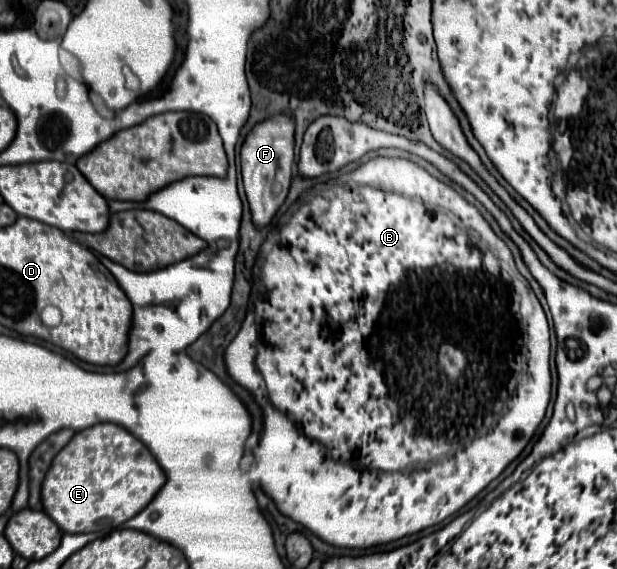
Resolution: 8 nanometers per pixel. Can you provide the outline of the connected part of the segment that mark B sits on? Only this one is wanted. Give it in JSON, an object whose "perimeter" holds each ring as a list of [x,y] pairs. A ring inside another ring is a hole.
{"perimeter":[[[372,157],[372,159],[368,159],[366,163],[358,165],[354,171],[345,172],[345,174],[342,172],[335,179],[331,178],[328,179],[328,181],[326,180],[325,182],[318,183],[312,190],[313,192],[310,193],[310,196],[309,191],[305,193],[306,196],[302,198],[302,203],[300,201],[299,206],[294,209],[294,213],[288,217],[288,221],[286,221],[284,225],[278,223],[274,229],[268,231],[266,243],[262,245],[264,260],[259,259],[256,263],[257,266],[255,264],[252,269],[254,274],[254,281],[252,284],[252,288],[254,288],[254,300],[258,296],[258,299],[254,301],[254,315],[256,315],[257,321],[254,321],[252,315],[248,315],[248,317],[244,319],[240,331],[238,331],[236,337],[230,341],[230,345],[224,349],[224,365],[226,365],[228,375],[230,375],[240,387],[244,387],[244,389],[254,397],[254,401],[262,407],[262,411],[264,411],[264,423],[262,423],[262,435],[260,435],[260,439],[258,439],[258,449],[256,452],[252,451],[253,457],[250,457],[250,469],[254,468],[254,470],[258,469],[259,471],[260,480],[258,483],[260,483],[260,489],[274,501],[274,505],[278,507],[278,511],[280,511],[284,517],[288,517],[288,519],[296,521],[298,525],[302,525],[304,529],[312,531],[318,539],[322,539],[322,541],[326,541],[326,543],[330,543],[330,545],[334,545],[334,547],[344,547],[344,549],[370,549],[370,547],[378,547],[378,545],[384,545],[384,543],[392,543],[392,541],[396,541],[396,539],[402,539],[402,537],[406,537],[406,535],[414,535],[414,533],[418,533],[418,531],[422,531],[422,529],[428,529],[428,527],[434,527],[434,525],[442,523],[446,517],[454,515],[460,507],[464,507],[470,499],[474,499],[482,489],[486,489],[486,487],[488,487],[488,485],[490,485],[490,483],[492,483],[492,481],[522,453],[522,451],[524,451],[524,447],[528,445],[528,441],[530,441],[532,435],[536,433],[538,425],[542,423],[544,413],[546,413],[550,401],[550,339],[548,339],[548,337],[550,337],[550,328],[540,302],[529,283],[515,267],[510,249],[508,249],[506,243],[490,229],[488,221],[480,215],[480,211],[478,211],[472,203],[468,203],[468,201],[466,201],[452,186],[436,179],[436,177],[432,177],[426,169],[422,169],[422,167],[416,165],[414,161],[404,159],[404,157]],[[499,267],[501,268],[502,280],[504,280],[510,288],[512,301],[510,301],[510,295],[508,295],[508,293],[504,291],[504,287],[502,287],[502,281],[500,281],[500,275],[498,275]],[[524,339],[528,341],[528,349],[530,349],[530,357],[526,357],[526,359],[528,359],[526,373],[522,373],[522,359],[520,359],[520,345],[522,345]],[[520,373],[522,373],[522,377],[520,377],[522,385],[516,385],[516,393],[514,393],[514,397],[510,397],[510,387],[512,387],[510,383],[516,383],[514,379],[518,379]]]}

